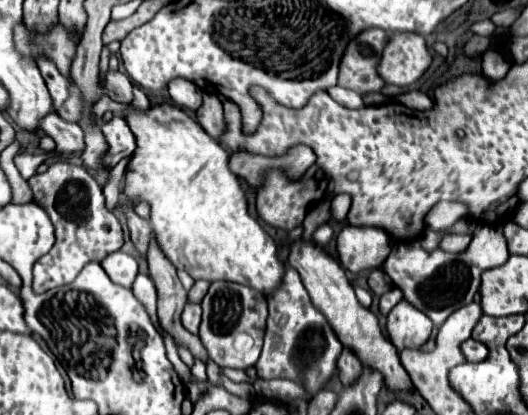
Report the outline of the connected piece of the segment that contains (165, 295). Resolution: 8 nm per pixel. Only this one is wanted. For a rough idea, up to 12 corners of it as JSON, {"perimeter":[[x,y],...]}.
{"perimeter":[[156,240],[148,248],[160,326],[204,364],[200,338],[182,326],[186,290]]}

